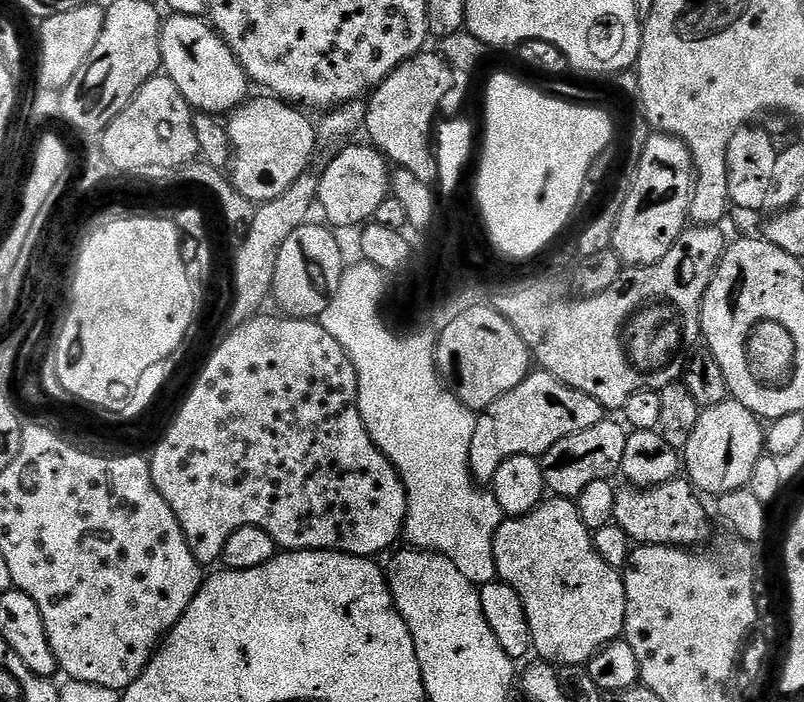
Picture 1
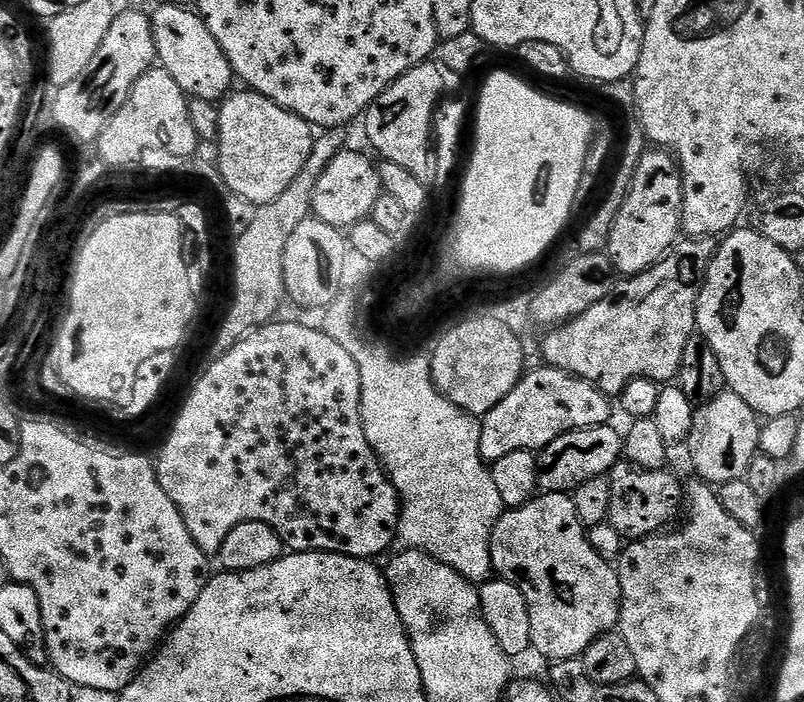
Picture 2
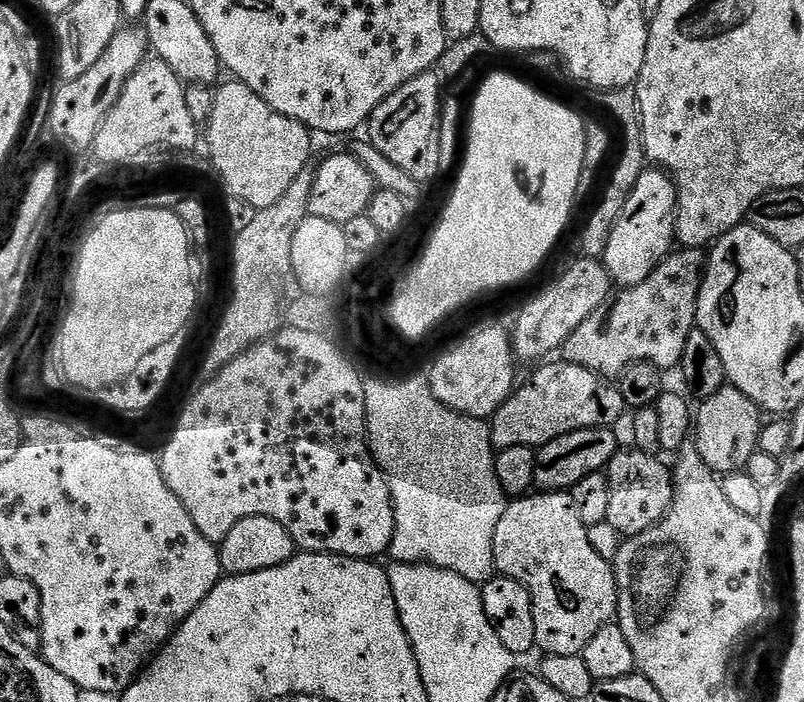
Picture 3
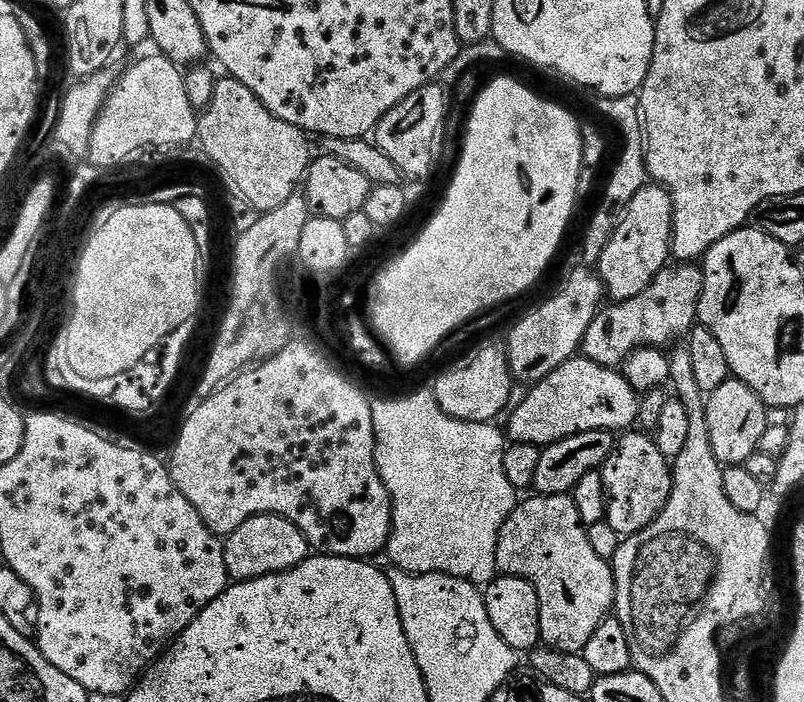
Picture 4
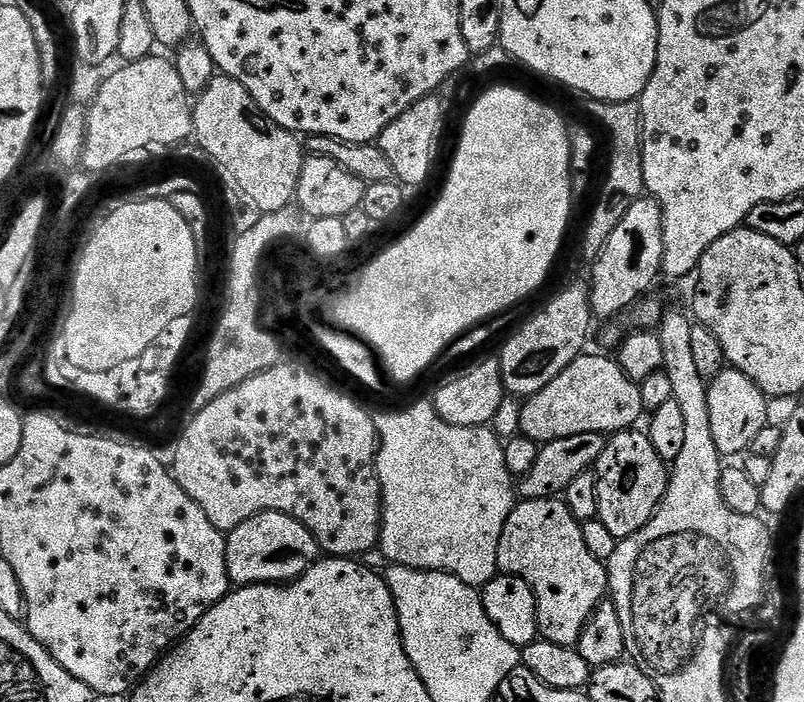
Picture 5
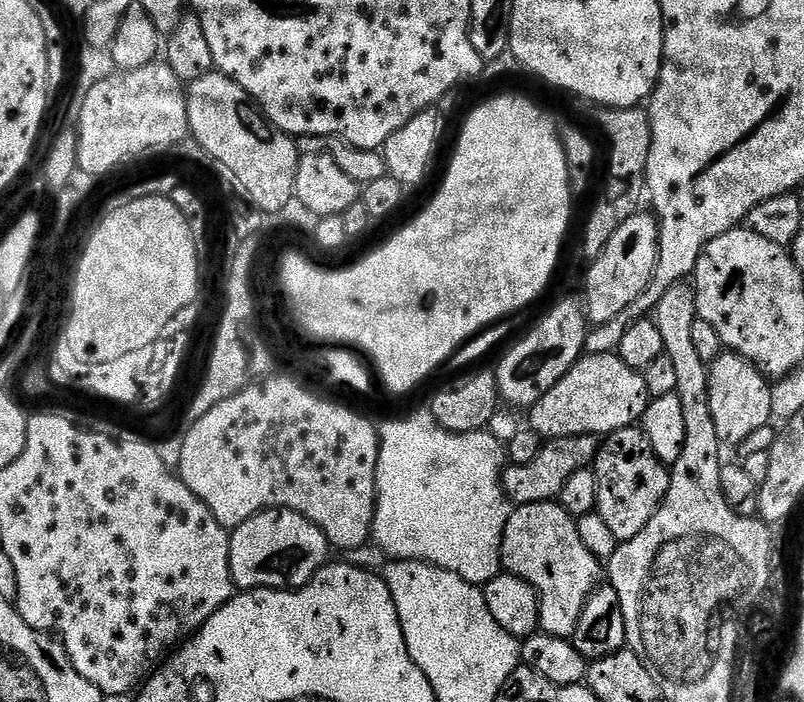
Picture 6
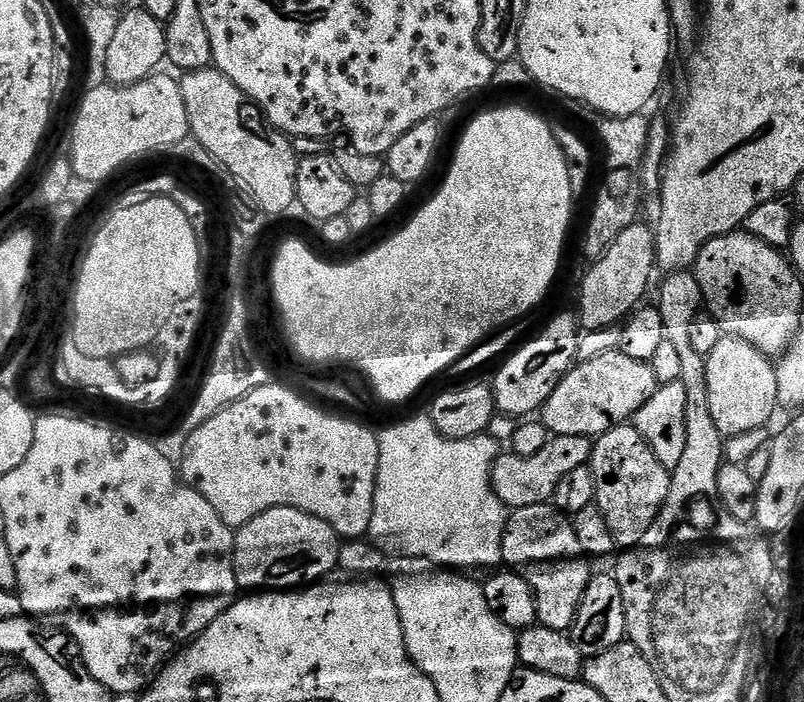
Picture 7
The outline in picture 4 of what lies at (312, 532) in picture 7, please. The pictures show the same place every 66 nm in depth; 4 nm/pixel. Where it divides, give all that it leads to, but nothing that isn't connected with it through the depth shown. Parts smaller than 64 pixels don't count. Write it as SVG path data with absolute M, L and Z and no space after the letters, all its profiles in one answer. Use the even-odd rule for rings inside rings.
M255 516L242 522L238 530L228 535L224 540L224 553L229 581L239 582L289 572L291 568L308 559L310 549L302 530L298 530L294 522L281 516Z

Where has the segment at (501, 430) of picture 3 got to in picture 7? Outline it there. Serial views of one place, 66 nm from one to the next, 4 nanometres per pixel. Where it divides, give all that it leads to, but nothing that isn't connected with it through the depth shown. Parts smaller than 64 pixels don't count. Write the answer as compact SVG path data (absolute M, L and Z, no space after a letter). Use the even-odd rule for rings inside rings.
M622 350L581 360L564 373L554 394L544 403L542 423L552 436L591 436L608 432L616 424L631 421L657 390L654 370L647 360L630 358Z

